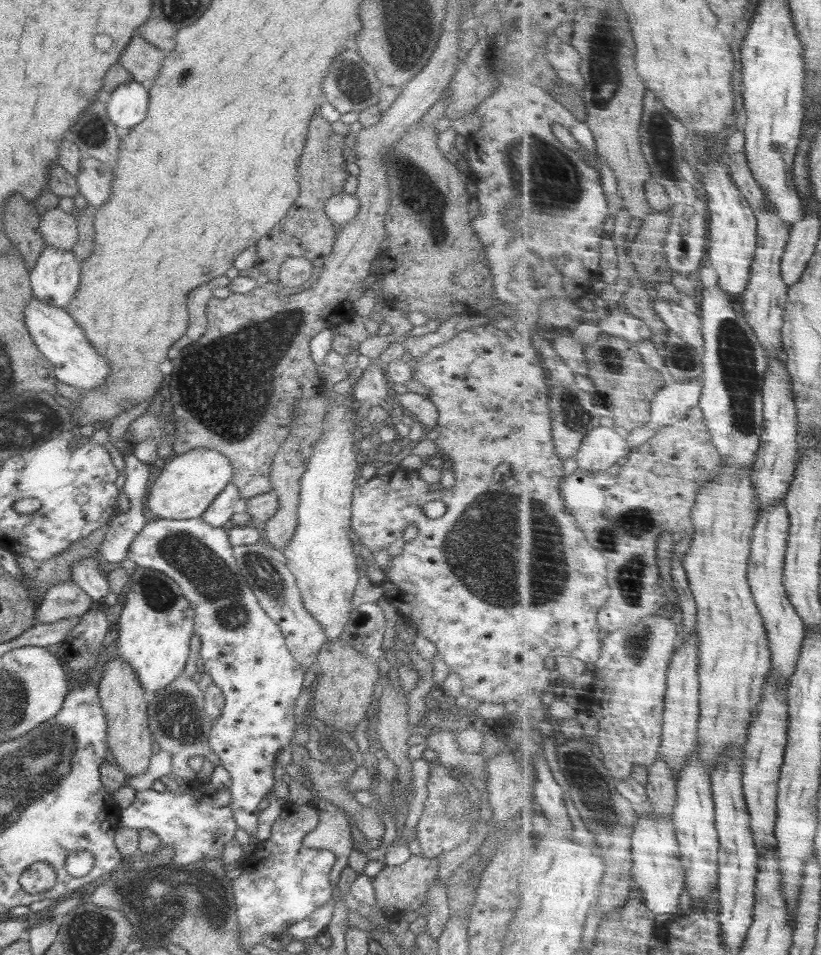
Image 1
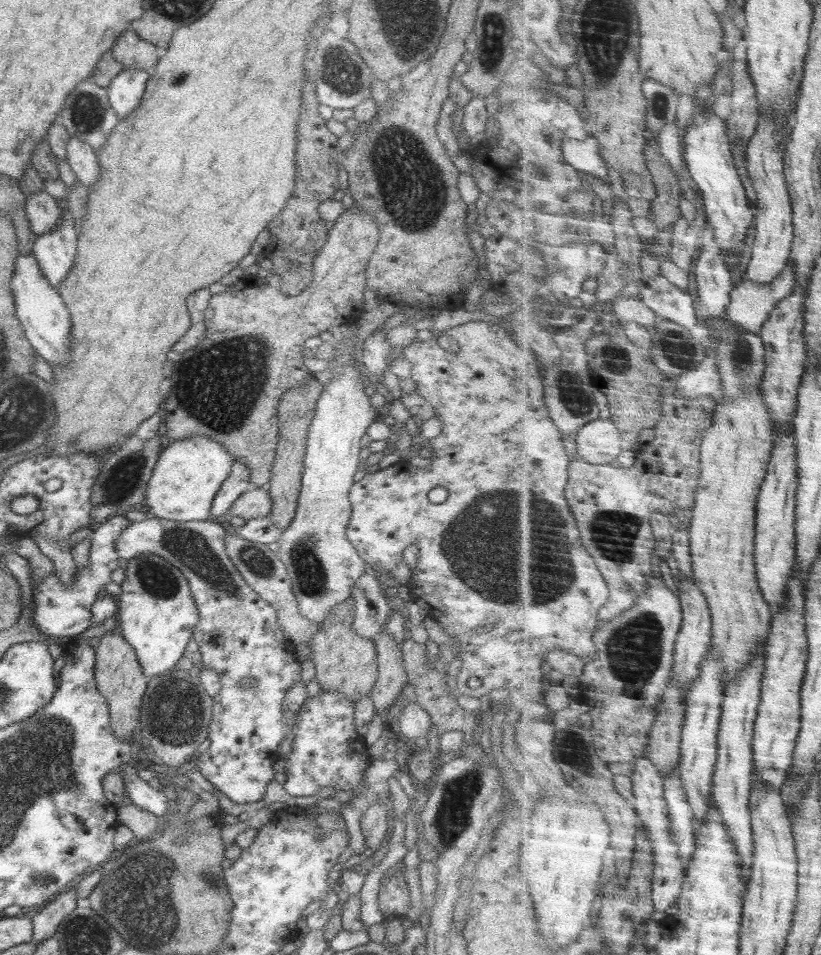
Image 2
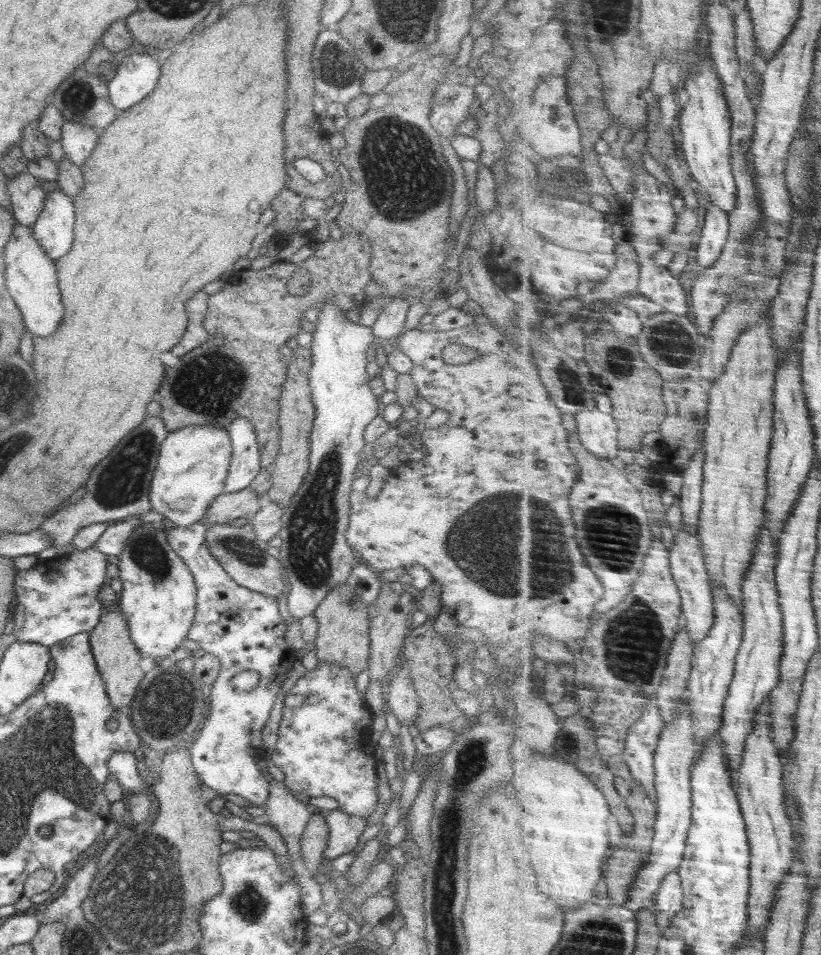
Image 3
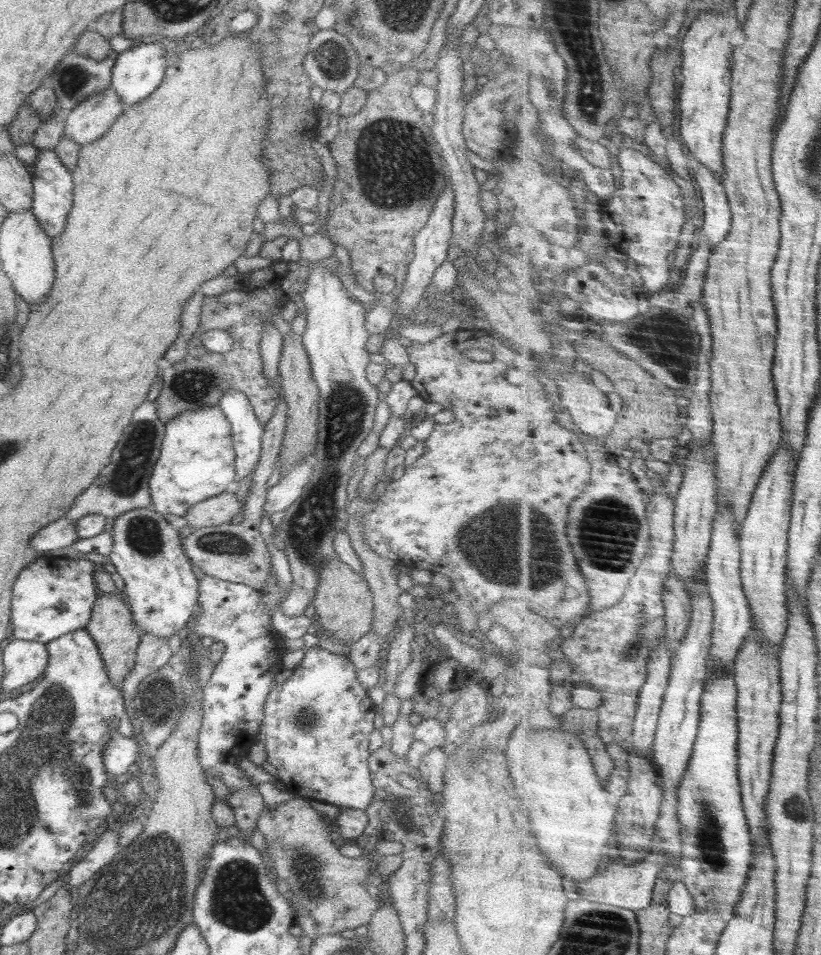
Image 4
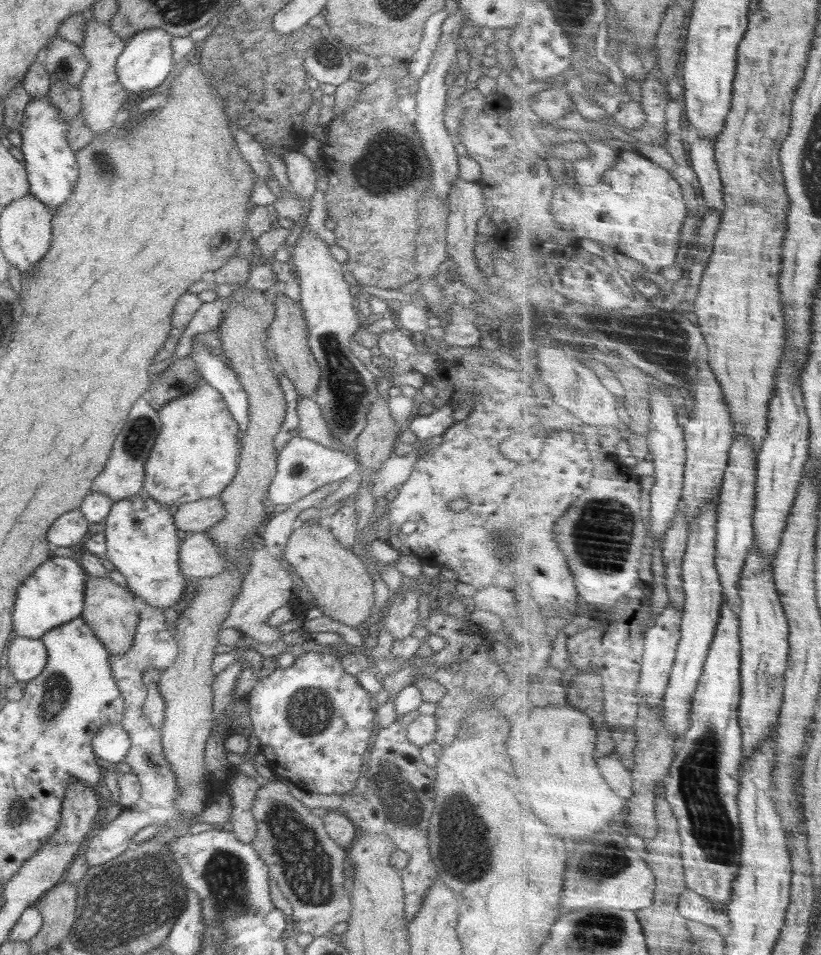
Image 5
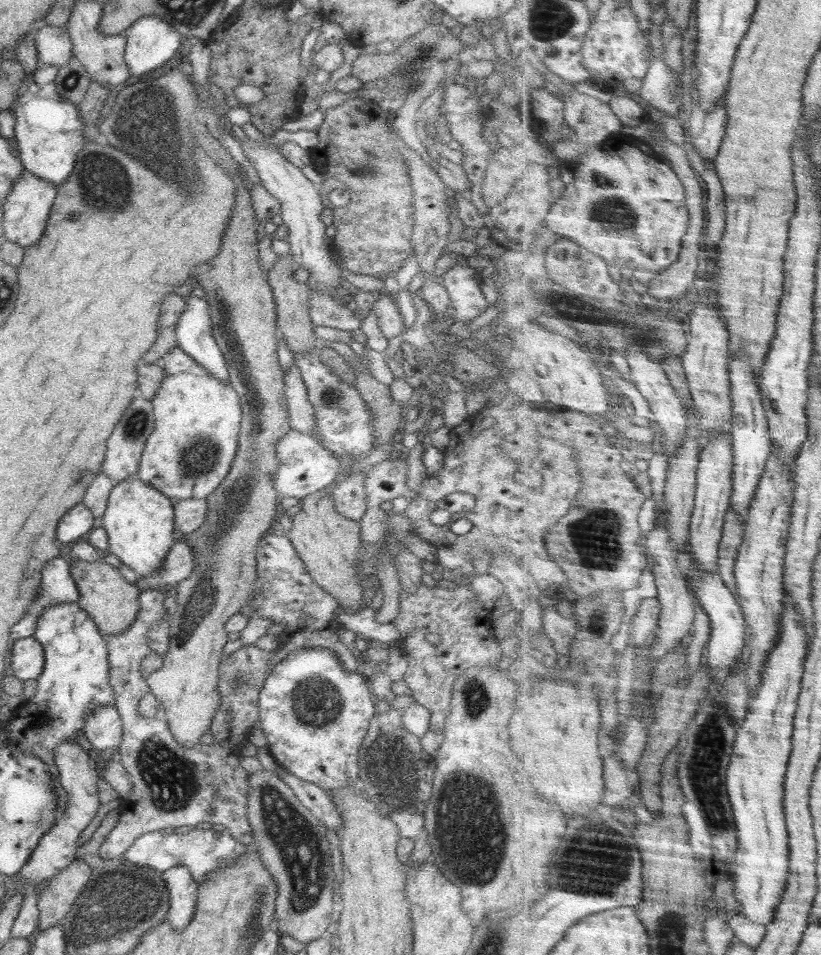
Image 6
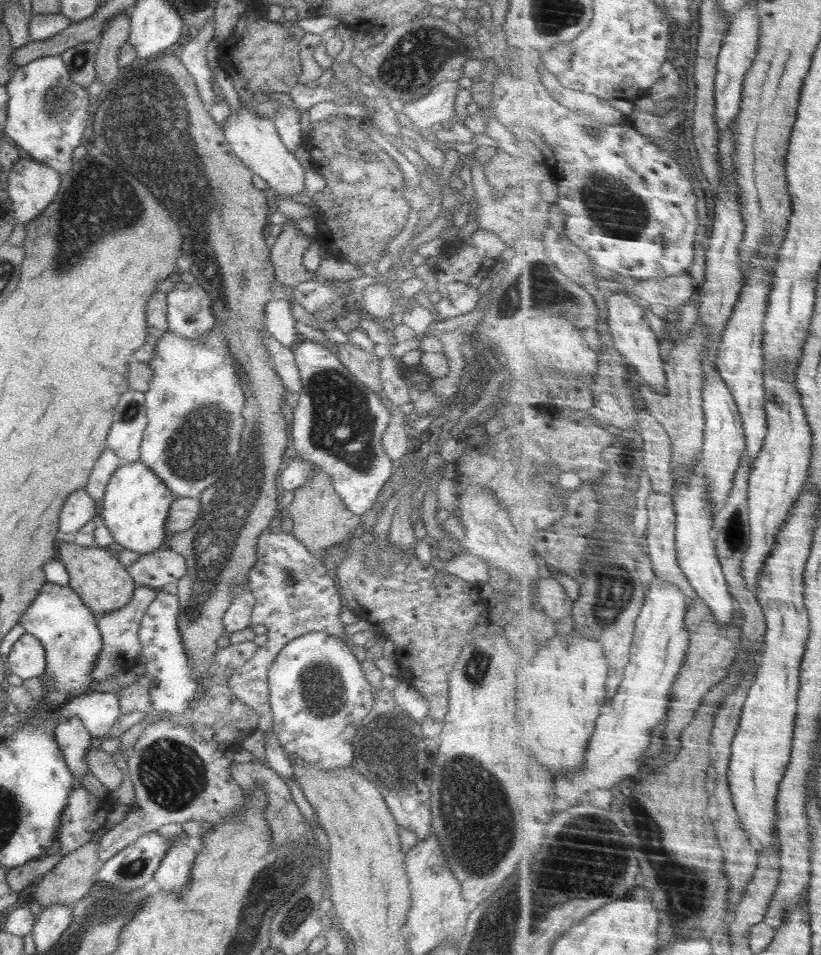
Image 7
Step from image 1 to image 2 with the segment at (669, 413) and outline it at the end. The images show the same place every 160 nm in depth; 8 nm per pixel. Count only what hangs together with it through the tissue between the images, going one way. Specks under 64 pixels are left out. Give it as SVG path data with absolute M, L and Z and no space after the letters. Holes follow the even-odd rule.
M707 355L702 364L693 371L677 377L676 382L679 395L691 399L713 396L723 389L723 376L714 355Z

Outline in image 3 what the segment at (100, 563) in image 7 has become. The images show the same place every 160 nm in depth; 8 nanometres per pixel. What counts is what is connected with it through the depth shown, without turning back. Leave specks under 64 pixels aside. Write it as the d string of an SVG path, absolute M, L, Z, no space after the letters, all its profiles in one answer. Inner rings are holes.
M118 609L107 610L100 617L99 623L89 633L89 642L94 662L98 672L100 672L100 678L102 678L106 687L110 706L114 710L118 710L118 712L130 712L136 689L145 673L139 665L143 656L138 652L132 640L130 640L128 623Z

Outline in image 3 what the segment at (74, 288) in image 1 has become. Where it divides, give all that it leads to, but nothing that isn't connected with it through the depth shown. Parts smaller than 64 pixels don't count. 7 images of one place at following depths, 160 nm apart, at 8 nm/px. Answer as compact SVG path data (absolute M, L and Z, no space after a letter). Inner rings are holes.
M58 187L55 190L50 190L46 194L46 203L42 209L42 214L38 216L38 222L31 228L32 236L38 241L38 244L44 249L44 252L55 262L58 262L65 254L69 253L70 247L74 240L74 226L75 226L75 206L73 200L66 197Z

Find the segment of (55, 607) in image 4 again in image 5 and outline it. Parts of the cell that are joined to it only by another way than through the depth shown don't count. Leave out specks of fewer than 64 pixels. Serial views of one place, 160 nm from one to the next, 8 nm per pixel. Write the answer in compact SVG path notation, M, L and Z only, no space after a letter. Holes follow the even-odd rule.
M50 556L46 562L35 568L28 580L25 580L17 588L17 599L12 611L13 631L16 637L24 636L25 638L40 639L48 630L52 630L52 627L66 624L74 617L80 617L84 608L86 574L77 557Z

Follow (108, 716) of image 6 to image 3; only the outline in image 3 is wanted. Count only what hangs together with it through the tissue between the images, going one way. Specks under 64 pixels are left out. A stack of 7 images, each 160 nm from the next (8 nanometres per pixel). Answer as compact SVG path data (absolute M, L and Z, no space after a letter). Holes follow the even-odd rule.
M117 752L108 759L108 771L116 782L124 787L128 792L145 793L146 784L149 780L140 778L137 770L137 761L135 753Z

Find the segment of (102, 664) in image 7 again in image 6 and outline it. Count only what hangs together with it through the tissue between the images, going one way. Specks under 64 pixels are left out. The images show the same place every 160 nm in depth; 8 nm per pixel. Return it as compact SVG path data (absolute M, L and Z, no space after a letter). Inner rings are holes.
M144 589L139 591L140 608L136 618L124 634L112 634L104 636L107 645L108 663L110 664L110 681L116 701L116 712L121 716L123 733L121 742L120 762L123 768L130 775L132 782L132 796L128 797L131 803L130 809L119 814L116 826L103 840L99 848L99 856L103 859L118 859L122 857L134 841L147 832L162 831L163 829L174 829L178 826L195 827L200 822L222 824L226 831L232 835L234 840L245 845L254 844L254 837L249 820L247 819L247 792L249 789L249 774L240 766L240 755L237 752L241 748L241 742L247 740L253 727L256 727L258 720L258 700L264 677L272 668L272 654L261 650L255 644L243 644L239 650L230 655L223 655L220 658L218 681L218 693L220 693L220 708L213 716L209 733L212 734L218 743L201 744L187 749L172 736L164 717L148 718L137 713L138 700L150 693L150 687L141 675L141 662L147 654L152 652L148 647L148 630L152 623L166 620L166 609L164 609L164 590Z

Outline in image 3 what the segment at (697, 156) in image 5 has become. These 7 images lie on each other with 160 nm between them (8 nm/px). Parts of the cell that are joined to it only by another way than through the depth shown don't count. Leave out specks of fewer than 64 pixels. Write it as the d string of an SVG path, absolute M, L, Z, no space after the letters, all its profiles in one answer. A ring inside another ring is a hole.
M711 203L707 210L707 221L703 228L698 252L700 271L712 268L722 256L727 242L730 240L730 213Z

